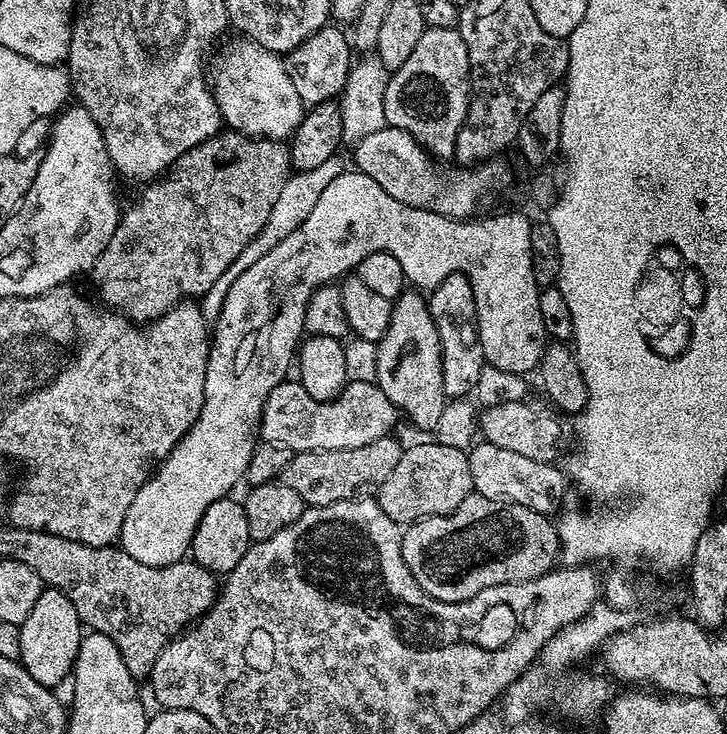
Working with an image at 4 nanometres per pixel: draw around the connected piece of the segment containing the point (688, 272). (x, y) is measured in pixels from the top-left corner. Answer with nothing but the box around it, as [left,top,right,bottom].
[632,240,708,364]

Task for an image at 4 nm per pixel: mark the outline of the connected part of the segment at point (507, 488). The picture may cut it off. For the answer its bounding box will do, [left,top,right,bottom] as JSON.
[468,442,566,514]

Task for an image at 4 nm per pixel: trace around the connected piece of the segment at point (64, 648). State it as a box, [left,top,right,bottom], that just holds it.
[19,587,82,689]

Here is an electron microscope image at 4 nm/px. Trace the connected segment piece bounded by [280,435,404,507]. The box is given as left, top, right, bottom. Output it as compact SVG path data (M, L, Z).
M383 436L366 446L351 447L350 450L332 450L295 453L283 471L280 482L297 491L305 505L332 505L334 502L351 500L365 495L368 487L379 486L394 470L403 445L392 436Z

